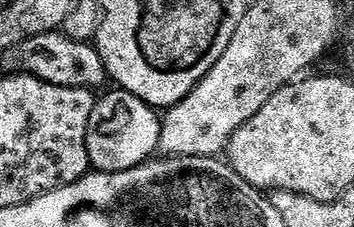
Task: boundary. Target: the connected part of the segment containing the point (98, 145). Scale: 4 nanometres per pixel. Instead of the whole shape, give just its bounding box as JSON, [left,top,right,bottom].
[88,89,161,173]

